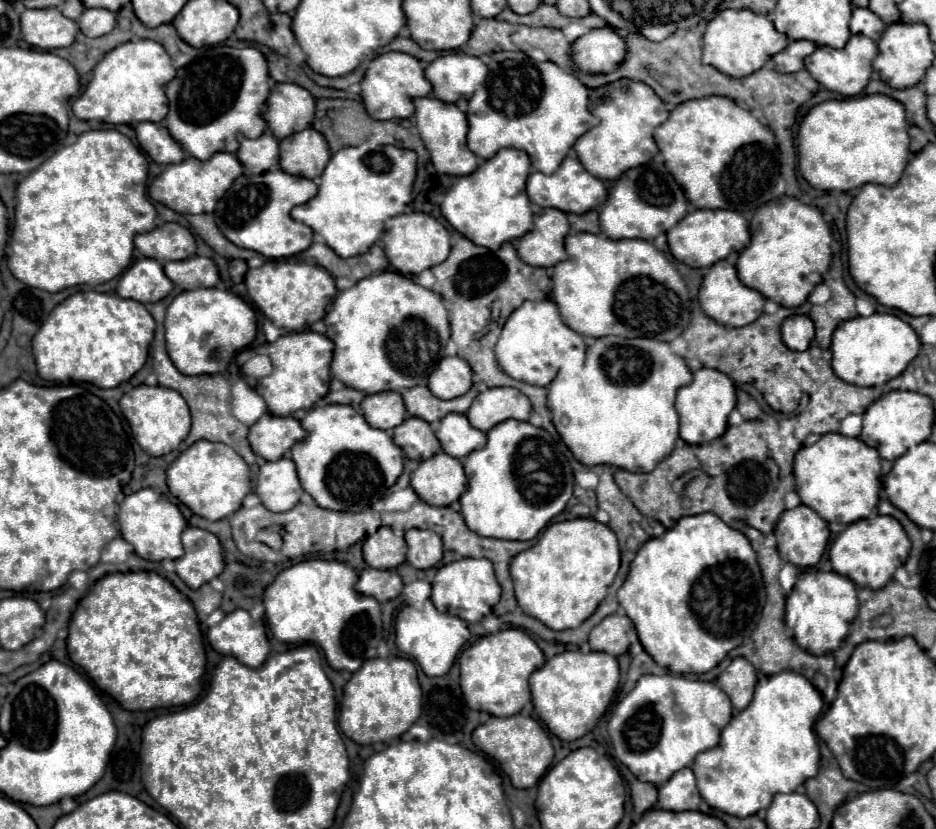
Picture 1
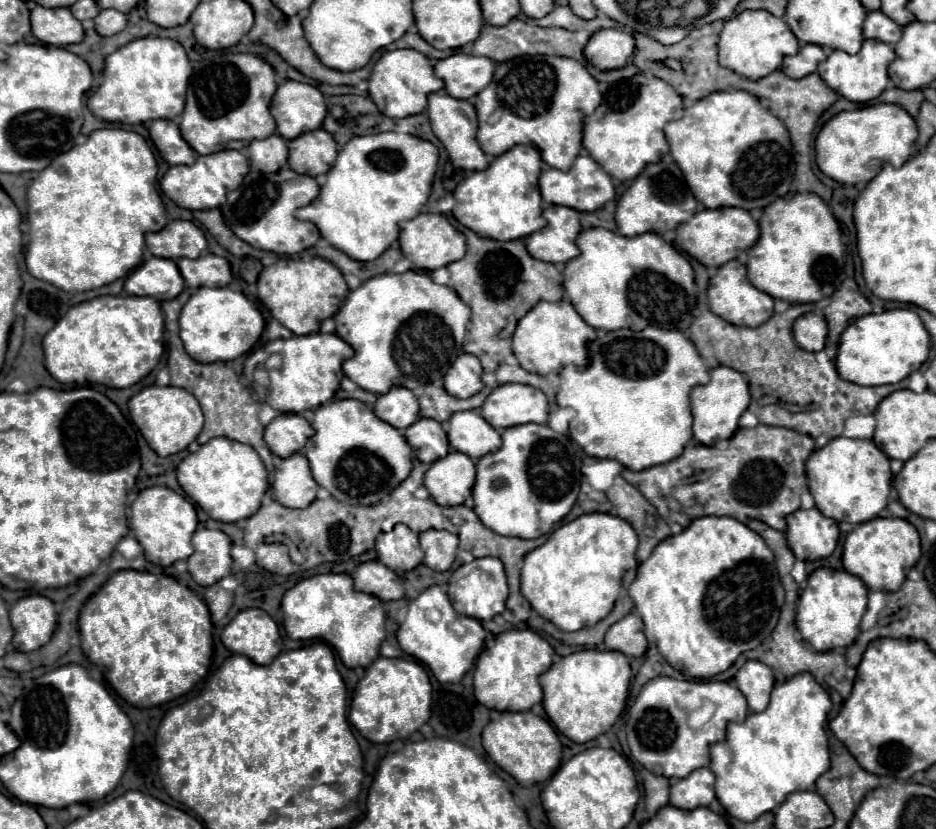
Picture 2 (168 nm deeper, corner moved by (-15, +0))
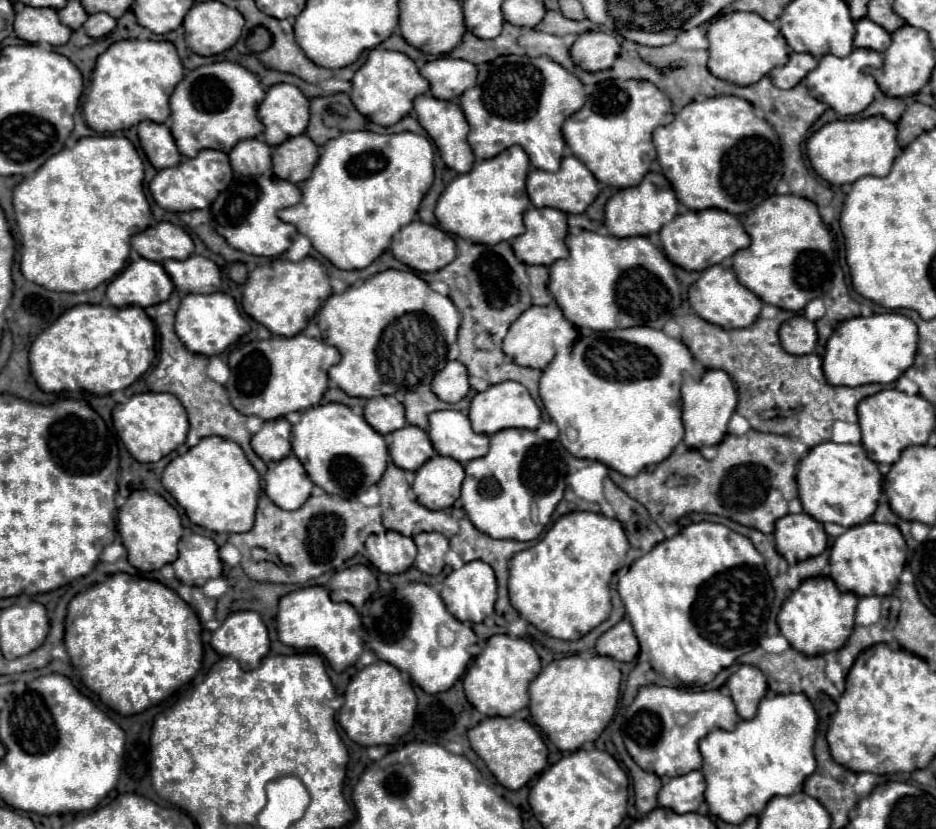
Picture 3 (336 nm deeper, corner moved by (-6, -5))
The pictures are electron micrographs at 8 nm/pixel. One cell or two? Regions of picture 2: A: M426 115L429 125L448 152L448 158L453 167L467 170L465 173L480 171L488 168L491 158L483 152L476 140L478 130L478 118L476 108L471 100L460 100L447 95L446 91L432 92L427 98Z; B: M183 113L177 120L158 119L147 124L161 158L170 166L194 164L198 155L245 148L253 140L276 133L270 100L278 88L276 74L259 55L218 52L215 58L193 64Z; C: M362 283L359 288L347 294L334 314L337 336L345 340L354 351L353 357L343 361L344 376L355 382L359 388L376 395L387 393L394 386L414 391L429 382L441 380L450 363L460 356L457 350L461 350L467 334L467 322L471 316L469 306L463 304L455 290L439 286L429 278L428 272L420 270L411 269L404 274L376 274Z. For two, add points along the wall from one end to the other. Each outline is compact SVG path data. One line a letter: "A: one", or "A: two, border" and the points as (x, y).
A: one
B: two, border (178, 122), (177, 125), (182, 138), (198, 154)
C: one

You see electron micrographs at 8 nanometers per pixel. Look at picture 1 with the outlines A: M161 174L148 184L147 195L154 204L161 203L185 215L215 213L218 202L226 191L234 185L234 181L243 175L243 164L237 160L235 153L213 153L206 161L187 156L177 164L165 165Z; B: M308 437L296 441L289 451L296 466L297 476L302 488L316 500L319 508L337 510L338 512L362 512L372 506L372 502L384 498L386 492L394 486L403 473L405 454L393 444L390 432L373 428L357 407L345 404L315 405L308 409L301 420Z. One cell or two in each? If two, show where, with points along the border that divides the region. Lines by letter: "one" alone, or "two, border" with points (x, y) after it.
A: one
B: one

